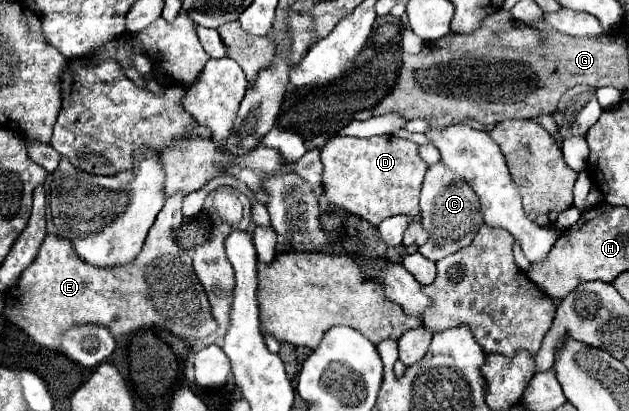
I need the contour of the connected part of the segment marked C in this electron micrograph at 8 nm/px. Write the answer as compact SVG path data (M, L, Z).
M442 162L430 166L426 172L422 194L420 194L420 208L422 208L420 222L424 230L430 234L430 240L424 246L420 246L418 252L434 262L468 246L474 240L478 228L484 224L480 214L480 202L474 190L464 180L454 178L454 174Z

